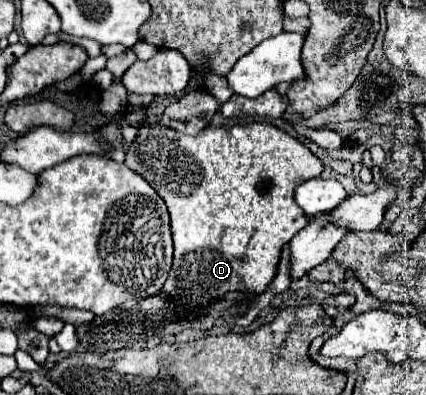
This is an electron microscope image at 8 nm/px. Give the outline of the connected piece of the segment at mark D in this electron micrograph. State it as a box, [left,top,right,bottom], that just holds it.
[125,122,323,312]

